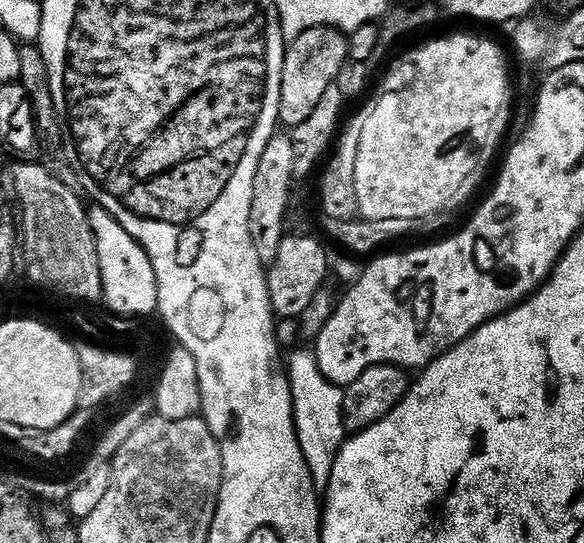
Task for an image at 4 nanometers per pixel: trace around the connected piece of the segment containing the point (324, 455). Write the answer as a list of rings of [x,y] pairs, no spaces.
[[[312,350],[296,352],[289,358],[286,379],[292,388],[292,417],[296,423],[296,441],[300,444],[306,466],[317,489],[327,489],[336,456],[346,439],[344,388],[326,379],[316,361],[315,351]]]

